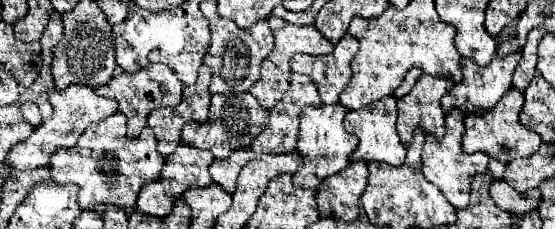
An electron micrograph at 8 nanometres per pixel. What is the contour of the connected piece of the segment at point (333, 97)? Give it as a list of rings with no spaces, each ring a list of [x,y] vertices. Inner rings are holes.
[[[344,35],[334,51],[326,57],[310,57],[310,55],[294,55],[292,71],[304,73],[318,87],[320,99],[326,105],[338,103],[340,93],[350,81],[352,69],[350,61],[358,53],[358,41],[352,35]]]

